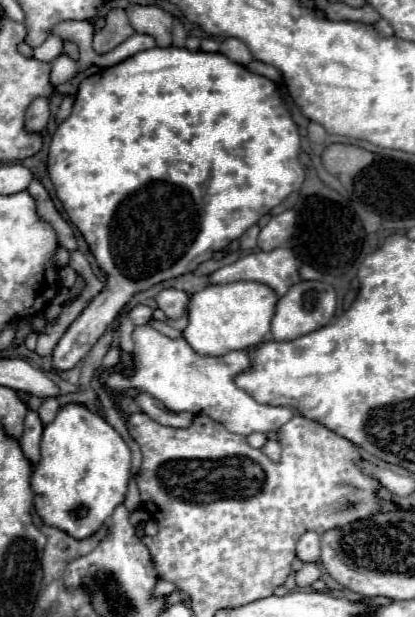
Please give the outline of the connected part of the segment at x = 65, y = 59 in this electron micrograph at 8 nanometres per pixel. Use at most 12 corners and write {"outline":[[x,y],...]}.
{"outline":[[62,54],[52,64],[54,86],[74,78],[76,62]]}

